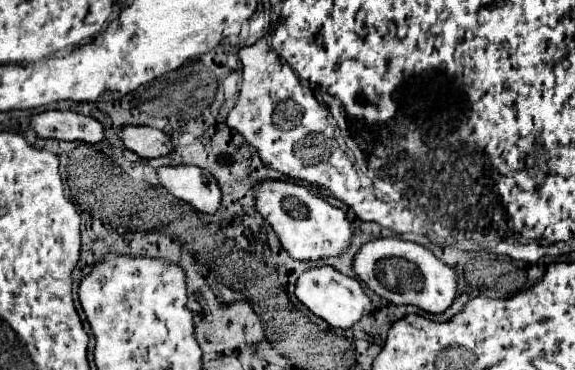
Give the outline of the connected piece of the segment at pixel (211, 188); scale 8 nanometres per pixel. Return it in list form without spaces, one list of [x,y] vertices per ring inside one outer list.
[[[177,164],[157,168],[157,176],[175,198],[191,204],[195,210],[213,214],[219,208],[221,190],[207,170],[191,164]]]

